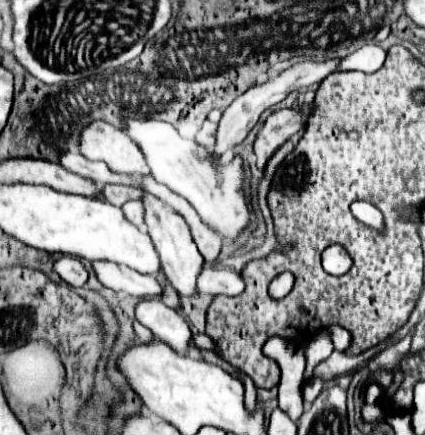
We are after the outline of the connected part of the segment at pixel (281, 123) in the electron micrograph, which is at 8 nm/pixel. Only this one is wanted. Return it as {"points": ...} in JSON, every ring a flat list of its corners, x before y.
{"points":[[311,104,303,106,299,112,285,108,285,110,275,110,259,130,255,142,253,142,253,152,257,156,257,166,263,170,265,162,269,156,285,142,289,140,295,132,299,132,309,118]]}

